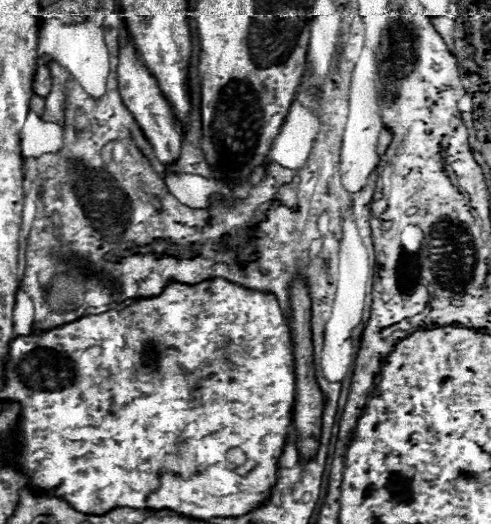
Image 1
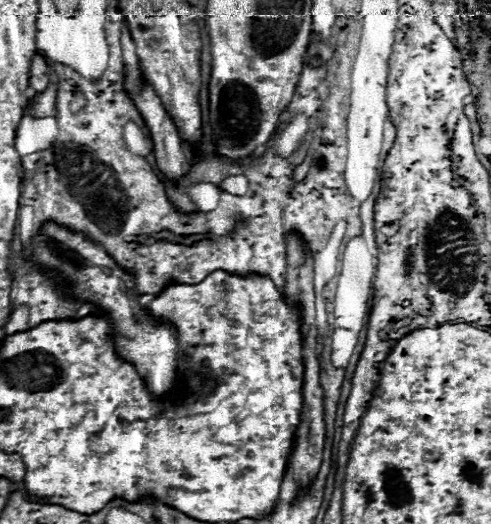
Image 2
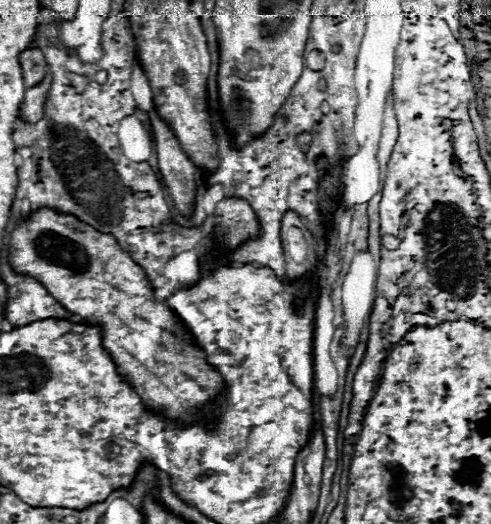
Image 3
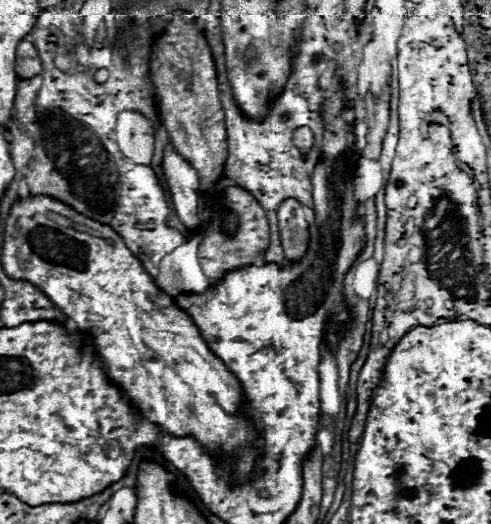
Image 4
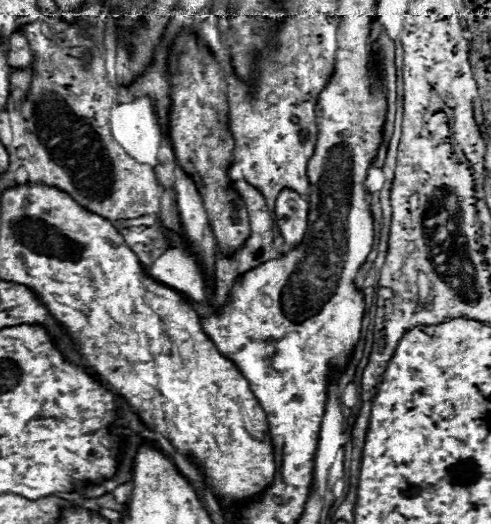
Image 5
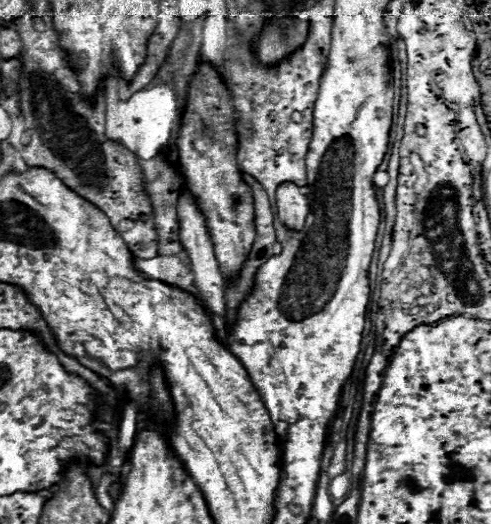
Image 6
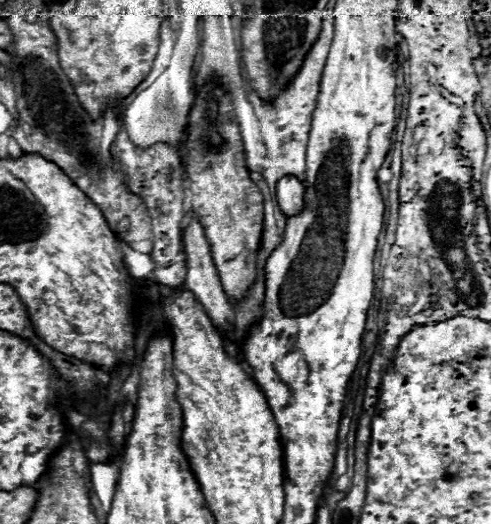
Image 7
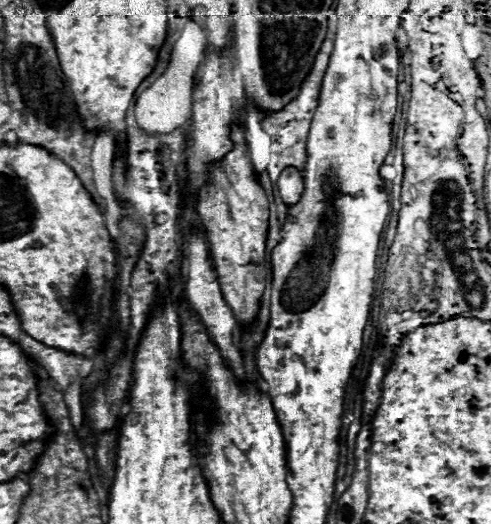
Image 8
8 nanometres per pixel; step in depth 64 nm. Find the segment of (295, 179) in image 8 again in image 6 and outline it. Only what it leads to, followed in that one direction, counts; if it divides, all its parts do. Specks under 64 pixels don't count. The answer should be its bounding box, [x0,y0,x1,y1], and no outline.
[276,182,308,230]

